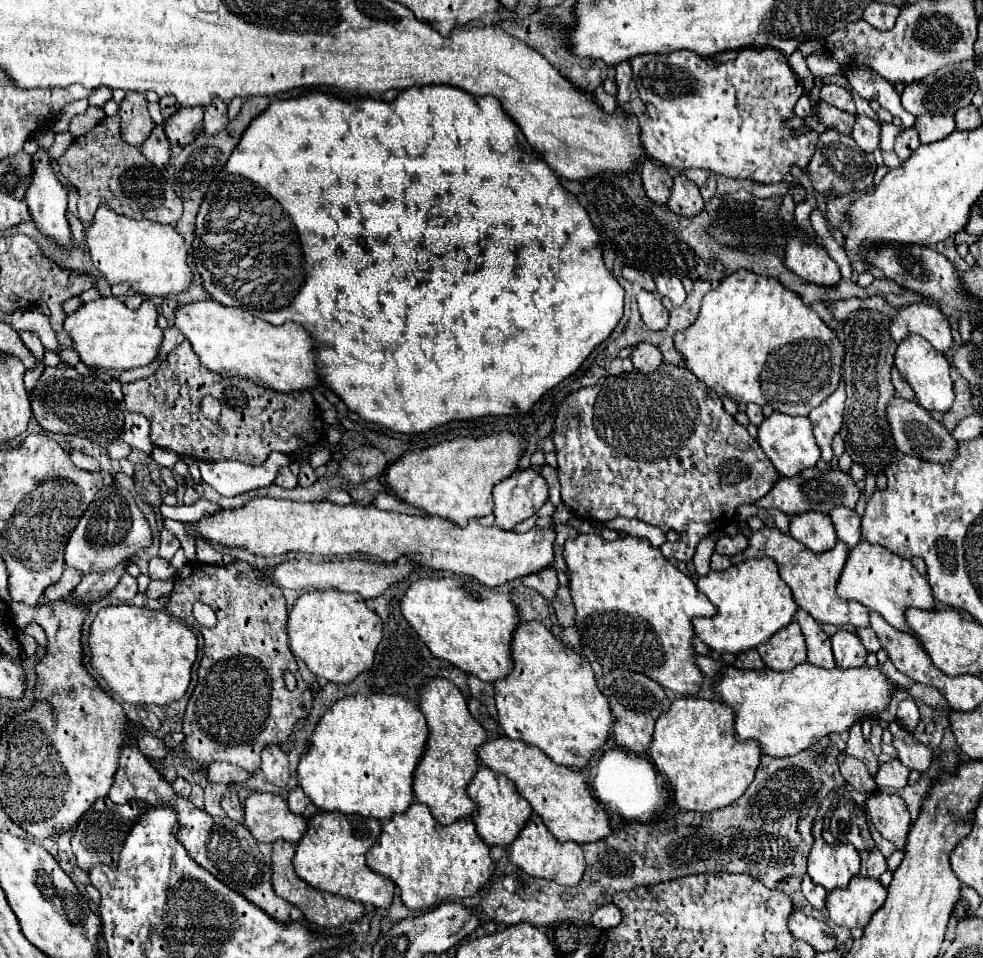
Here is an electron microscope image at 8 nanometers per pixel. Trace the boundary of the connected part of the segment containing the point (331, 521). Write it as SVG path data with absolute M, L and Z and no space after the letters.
M253 498L239 508L217 510L215 514L207 514L185 526L195 530L195 540L205 540L223 548L237 548L253 556L301 552L309 558L327 560L331 556L367 554L381 562L393 562L397 556L405 554L435 570L473 576L487 588L523 578L553 564L555 540L551 528L533 528L525 534L515 534L497 526L479 526L477 520L471 520L465 528L455 528L447 526L441 518L385 512L375 506L339 506L327 500L301 504L277 498Z

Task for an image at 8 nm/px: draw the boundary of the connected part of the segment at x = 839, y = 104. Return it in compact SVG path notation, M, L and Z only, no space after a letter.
M825 84L821 88L821 102L829 104L829 106L835 106L839 110L845 110L845 112L853 112L855 114L855 104L853 104L853 98L851 98L851 92L841 88L841 86L835 86L835 84Z

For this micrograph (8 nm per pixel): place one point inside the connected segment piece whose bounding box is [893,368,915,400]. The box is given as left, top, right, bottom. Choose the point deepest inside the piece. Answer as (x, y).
(902, 388)

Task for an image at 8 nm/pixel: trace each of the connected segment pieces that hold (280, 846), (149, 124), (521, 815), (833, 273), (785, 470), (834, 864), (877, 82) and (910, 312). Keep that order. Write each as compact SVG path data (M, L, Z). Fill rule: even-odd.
M277 840L273 844L273 858L271 858L271 884L273 884L273 890L277 896L285 898L287 902L291 902L293 906L297 906L305 920L313 926L321 926L321 928L333 928L333 926L341 926L343 922L353 922L353 920L359 920L363 916L363 904L359 902L353 902L353 900L347 900L347 898L341 898L341 896L335 896L335 894L329 894L329 892L319 892L311 886L307 886L293 870L293 854L295 854L295 848L293 844L289 844L287 840Z
M127 92L125 100L119 104L119 116L121 116L121 138L127 144L141 146L147 140L151 128L155 126L147 112L145 94Z
M483 766L475 774L475 778L469 782L467 796L477 806L471 814L471 820L477 826L477 834L483 838L483 842L487 842L487 846L509 846L531 816L529 802L517 794L513 782Z
M787 242L785 248L785 266L801 276L807 282L835 286L841 280L839 266L831 260L823 246L803 244L803 242Z
M773 412L761 422L757 442L781 476L795 476L805 468L813 468L819 460L819 446L815 444L811 422L803 416L785 416L781 412Z
M819 824L815 826L815 844L809 854L807 874L811 880L819 886L823 886L827 892L845 888L853 876L859 874L861 858L859 852L853 846L837 842L835 846L829 846L821 834Z
M851 68L847 72L847 80L853 92L857 92L861 98L865 100L877 100L881 104L881 108L889 110L893 116L897 116L901 120L903 128L911 128L915 118L903 110L899 94L895 92L893 84L887 82L883 76L875 74L873 70L867 68Z
M907 304L899 308L897 316L889 326L889 334L897 344L907 334L919 334L943 354L951 348L953 342L949 320L935 304Z

